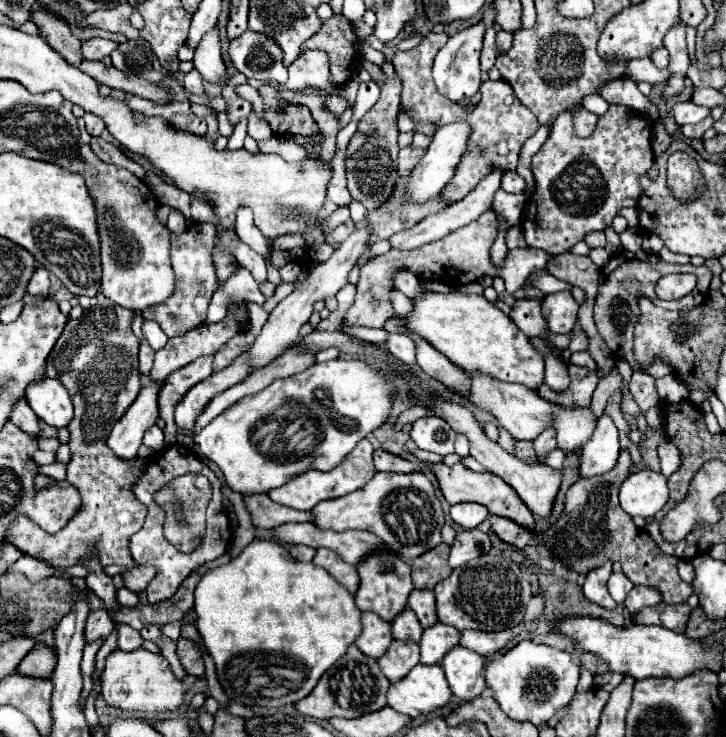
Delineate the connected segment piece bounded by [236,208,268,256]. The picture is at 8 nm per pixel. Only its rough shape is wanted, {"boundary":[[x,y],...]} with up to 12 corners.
{"boundary":[[250,208],[236,210],[236,234],[258,254],[268,242],[254,226]]}

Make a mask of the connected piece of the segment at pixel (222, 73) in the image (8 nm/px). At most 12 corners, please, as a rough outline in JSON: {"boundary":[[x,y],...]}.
{"boundary":[[220,30],[204,34],[194,52],[202,80],[224,84],[226,64],[220,52]]}

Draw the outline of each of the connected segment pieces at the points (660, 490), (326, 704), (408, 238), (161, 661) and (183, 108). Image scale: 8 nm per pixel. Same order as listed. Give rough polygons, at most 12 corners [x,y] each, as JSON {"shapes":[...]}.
{"shapes":[[[630,474],[620,506],[630,516],[654,516],[668,500],[666,478]],[[356,646],[294,704],[316,720],[386,706],[390,682]],[[500,168],[462,200],[390,238],[412,250],[476,220],[492,208]],[[116,650],[100,674],[108,706],[164,714],[186,686],[166,658]],[[126,94],[126,104],[146,116],[170,120],[172,128],[206,136],[204,118],[180,104],[152,104]]]}

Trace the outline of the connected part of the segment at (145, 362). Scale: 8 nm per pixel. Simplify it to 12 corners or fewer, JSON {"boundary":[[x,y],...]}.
{"boundary":[[140,340],[140,372],[150,374],[154,350]]}

